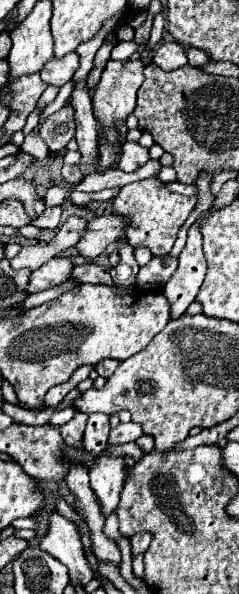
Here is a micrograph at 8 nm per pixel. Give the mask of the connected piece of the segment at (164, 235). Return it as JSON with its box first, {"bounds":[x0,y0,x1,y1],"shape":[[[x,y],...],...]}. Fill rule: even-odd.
{"bounds":[113,178,197,256],"shape":[[[147,178],[123,186],[115,198],[113,210],[115,214],[125,214],[131,218],[131,224],[127,228],[127,242],[133,248],[147,246],[153,252],[153,256],[165,256],[173,248],[177,232],[191,214],[191,210],[195,208],[195,204],[197,204],[197,196],[173,194],[161,184],[161,180]]]}

